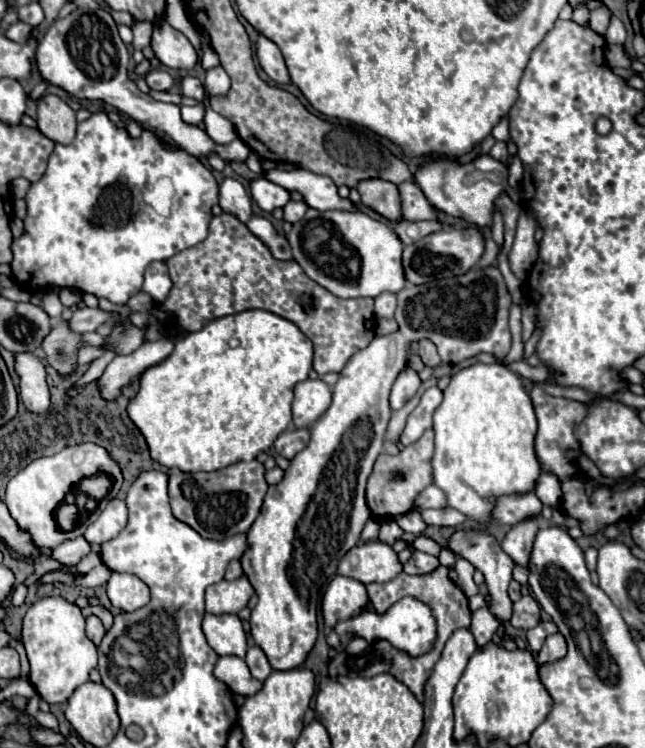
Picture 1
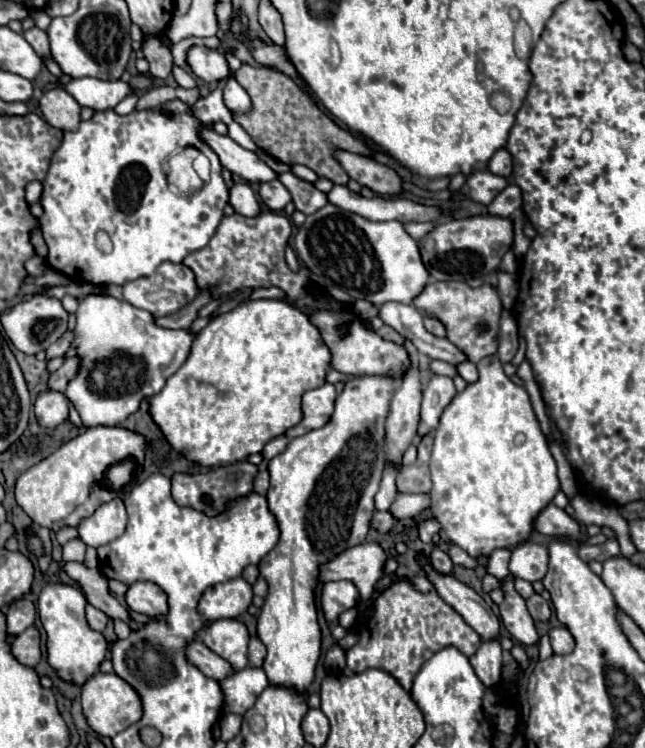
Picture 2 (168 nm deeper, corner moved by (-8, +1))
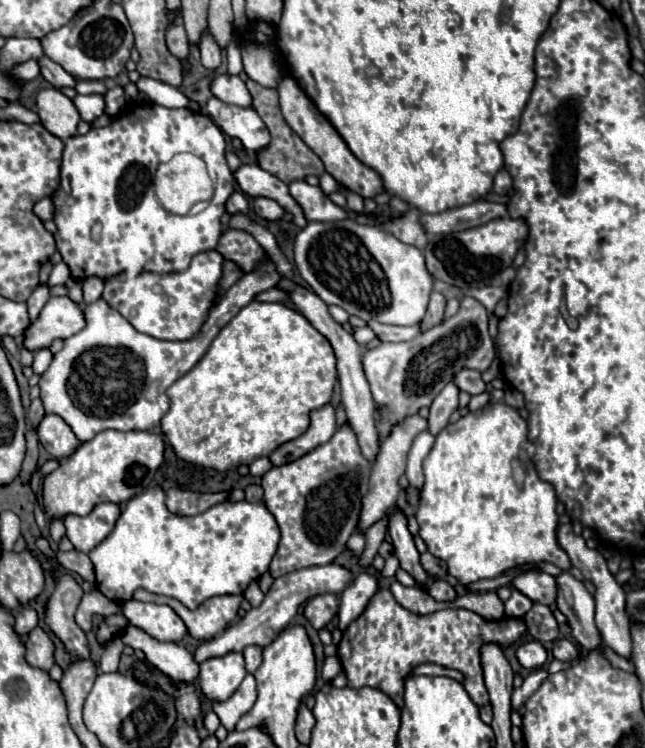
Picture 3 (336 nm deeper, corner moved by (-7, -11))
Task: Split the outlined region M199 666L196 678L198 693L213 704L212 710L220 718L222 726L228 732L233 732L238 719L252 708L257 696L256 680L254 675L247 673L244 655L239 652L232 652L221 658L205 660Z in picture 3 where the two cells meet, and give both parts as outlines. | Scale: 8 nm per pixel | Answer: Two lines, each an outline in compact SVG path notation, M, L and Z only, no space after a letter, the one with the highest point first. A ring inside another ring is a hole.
M239 652L205 660L199 666L196 678L198 693L213 705L233 696L247 676L244 655Z
M247 673L239 688L236 689L233 696L230 696L225 702L215 703L212 710L220 718L222 726L228 732L235 730L238 719L246 714L254 702L256 702L256 680L254 675Z

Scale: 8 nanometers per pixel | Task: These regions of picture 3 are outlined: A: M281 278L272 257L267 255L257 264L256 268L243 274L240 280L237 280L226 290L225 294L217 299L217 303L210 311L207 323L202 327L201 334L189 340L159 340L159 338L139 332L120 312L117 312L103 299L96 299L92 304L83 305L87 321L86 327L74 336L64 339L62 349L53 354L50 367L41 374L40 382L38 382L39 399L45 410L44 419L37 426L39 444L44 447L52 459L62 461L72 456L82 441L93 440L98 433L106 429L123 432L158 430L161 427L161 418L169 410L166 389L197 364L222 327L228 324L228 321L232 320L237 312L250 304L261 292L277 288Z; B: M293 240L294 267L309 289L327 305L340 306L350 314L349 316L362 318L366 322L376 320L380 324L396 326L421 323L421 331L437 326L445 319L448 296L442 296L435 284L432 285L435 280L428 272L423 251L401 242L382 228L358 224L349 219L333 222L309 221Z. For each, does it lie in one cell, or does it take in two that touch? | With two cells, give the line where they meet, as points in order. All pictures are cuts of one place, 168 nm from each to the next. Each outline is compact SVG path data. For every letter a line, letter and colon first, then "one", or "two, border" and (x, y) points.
A: two, border (45, 415), (57, 415), (82, 440)
B: two, border (434, 286), (430, 292), (428, 305), (421, 322)

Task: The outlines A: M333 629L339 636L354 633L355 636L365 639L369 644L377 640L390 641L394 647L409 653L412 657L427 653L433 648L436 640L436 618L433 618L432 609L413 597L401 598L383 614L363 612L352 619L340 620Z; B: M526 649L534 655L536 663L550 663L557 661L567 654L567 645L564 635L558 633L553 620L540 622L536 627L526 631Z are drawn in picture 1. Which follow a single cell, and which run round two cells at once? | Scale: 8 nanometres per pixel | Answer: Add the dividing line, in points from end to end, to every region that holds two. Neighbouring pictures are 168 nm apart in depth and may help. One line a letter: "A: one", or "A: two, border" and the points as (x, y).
A: one
B: two, border (557, 633), (552, 632), (544, 639), (535, 656)

